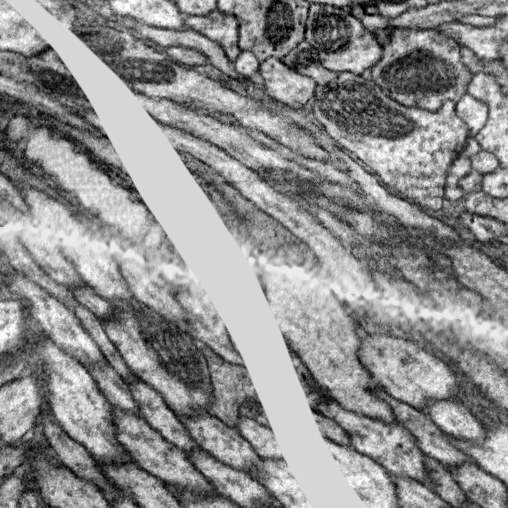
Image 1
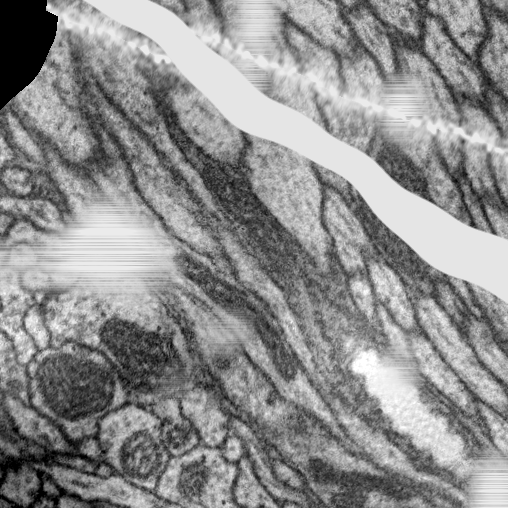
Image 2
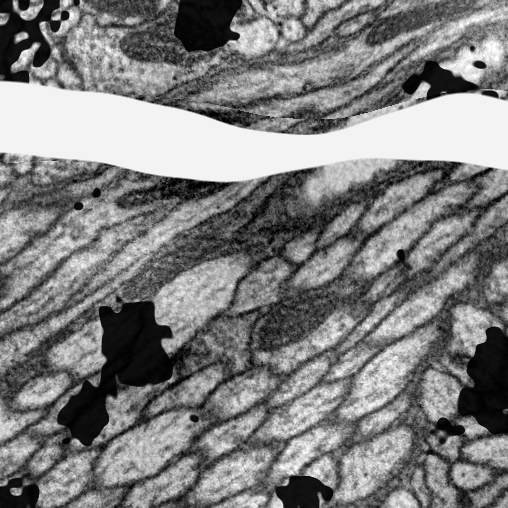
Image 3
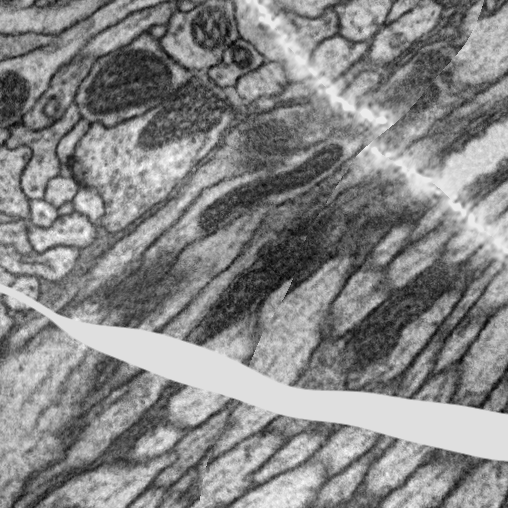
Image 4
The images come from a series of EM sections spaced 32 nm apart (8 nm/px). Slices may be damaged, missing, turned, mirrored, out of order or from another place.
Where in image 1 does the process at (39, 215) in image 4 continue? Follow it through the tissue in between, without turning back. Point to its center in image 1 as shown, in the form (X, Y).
(501, 183)

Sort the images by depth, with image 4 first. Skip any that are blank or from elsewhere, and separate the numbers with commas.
4, 2, 3, 1

